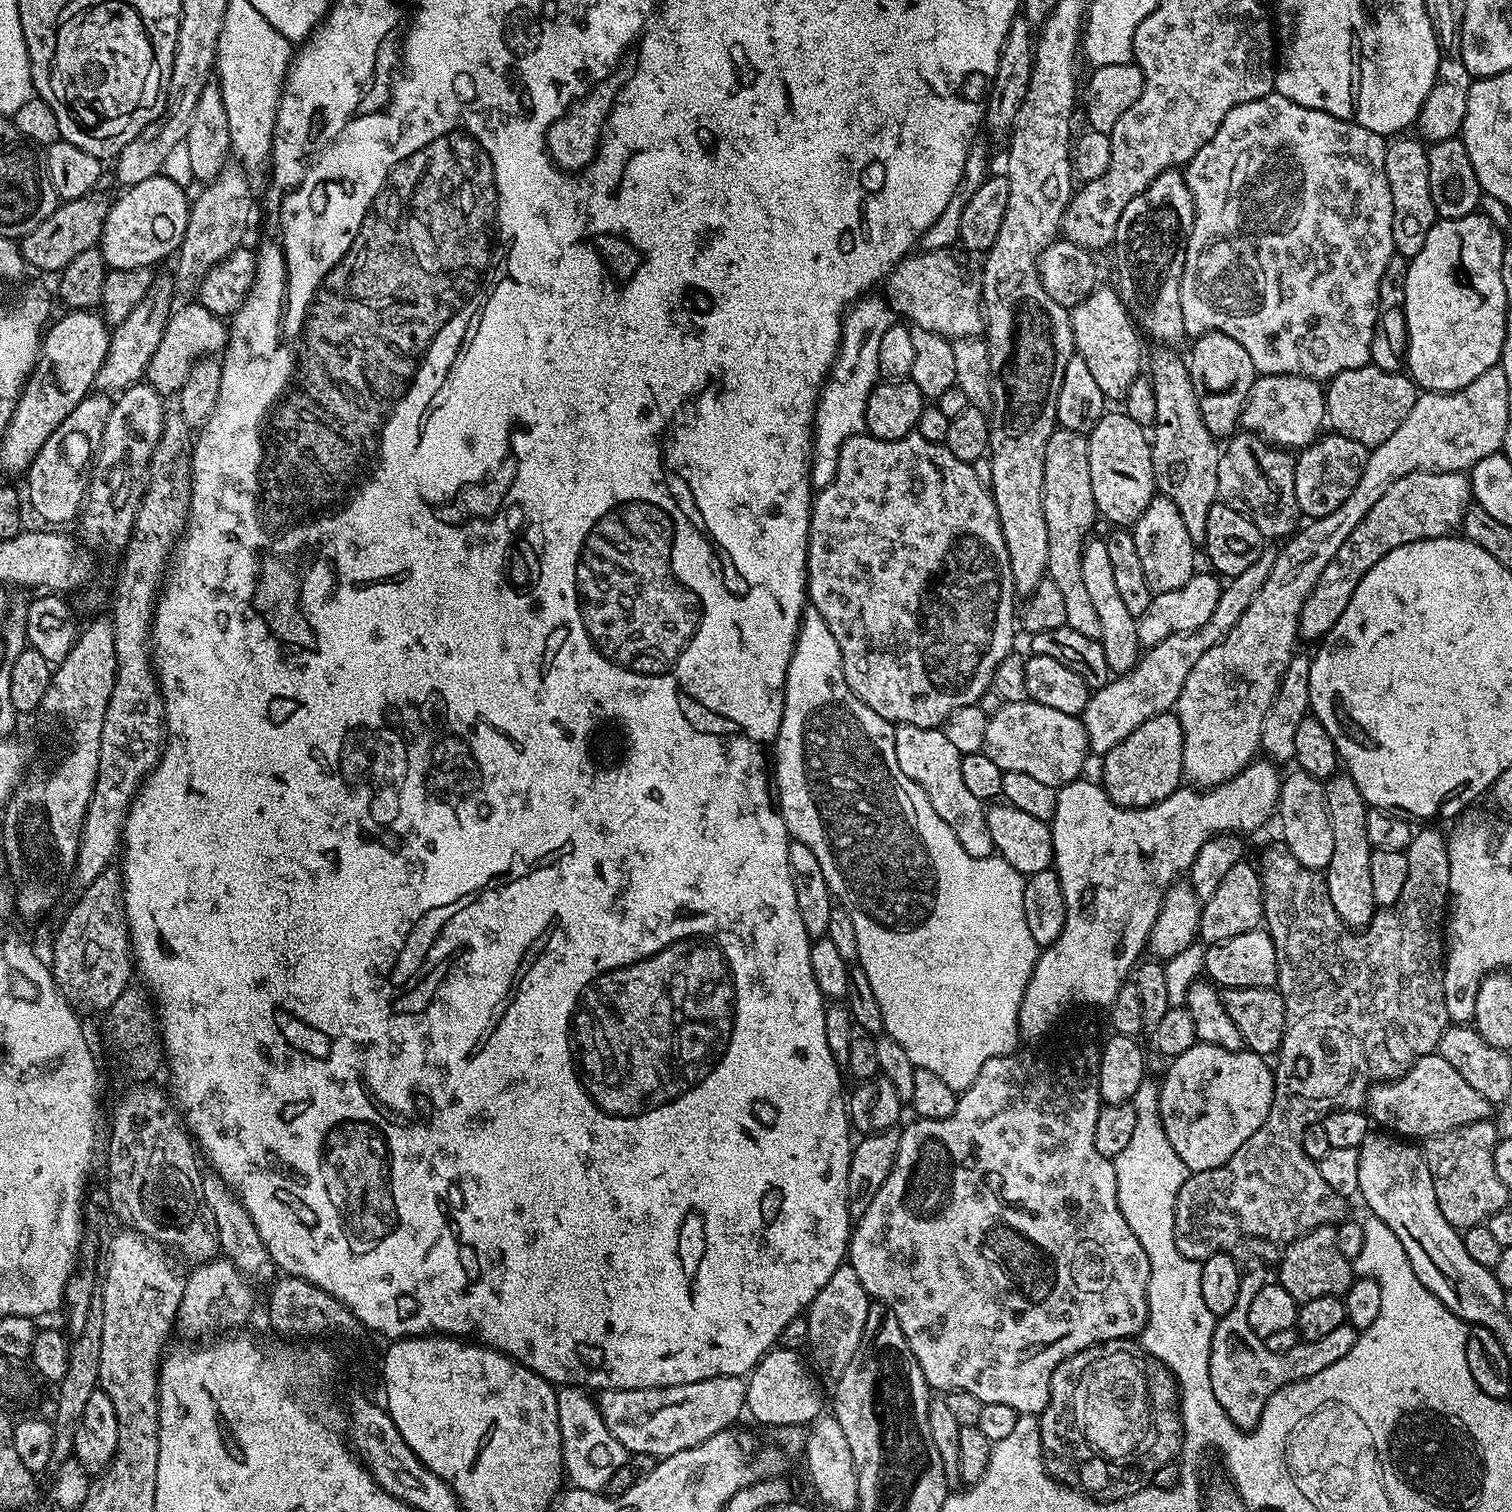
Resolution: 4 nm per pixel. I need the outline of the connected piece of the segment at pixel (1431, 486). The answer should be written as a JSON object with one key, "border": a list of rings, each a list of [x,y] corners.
{"border":[[[1411,472],[1398,478],[1398,482],[1394,482],[1378,502],[1374,502],[1370,514],[1354,526],[1354,534],[1350,534],[1350,538],[1342,542],[1338,554],[1330,558],[1330,566],[1322,570],[1322,578],[1318,578],[1302,606],[1299,635],[1313,642],[1323,640],[1334,622],[1342,618],[1342,610],[1346,610],[1358,582],[1362,582],[1370,566],[1390,554],[1390,550],[1398,550],[1398,546],[1455,533],[1464,523],[1464,513],[1468,511],[1471,500],[1472,485],[1462,472]]]}

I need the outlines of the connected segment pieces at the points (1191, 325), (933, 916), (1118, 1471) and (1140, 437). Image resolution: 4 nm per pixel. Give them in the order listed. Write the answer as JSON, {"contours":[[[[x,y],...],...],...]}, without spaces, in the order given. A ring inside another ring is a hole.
{"contours":[[[[1273,94],[1258,98],[1254,102],[1246,102],[1242,106],[1234,106],[1234,110],[1230,110],[1230,114],[1226,114],[1222,126],[1218,126],[1214,138],[1210,138],[1210,142],[1206,142],[1206,146],[1202,146],[1202,150],[1198,150],[1198,154],[1194,154],[1194,158],[1189,160],[1186,167],[1183,169],[1184,181],[1187,182],[1190,194],[1194,198],[1194,222],[1192,223],[1192,233],[1188,236],[1186,262],[1184,263],[1184,273],[1182,274],[1182,282],[1180,283],[1182,322],[1184,323],[1185,333],[1187,333],[1189,337],[1195,338],[1204,335],[1206,332],[1221,332],[1230,338],[1234,338],[1234,342],[1238,342],[1238,346],[1242,346],[1242,350],[1246,350],[1246,354],[1250,354],[1250,362],[1254,362],[1257,373],[1266,376],[1290,374],[1291,376],[1305,376],[1311,380],[1327,382],[1331,380],[1332,377],[1337,376],[1342,370],[1354,370],[1355,368],[1360,368],[1362,365],[1369,363],[1371,358],[1371,340],[1372,336],[1375,334],[1375,325],[1377,324],[1378,317],[1378,307],[1376,308],[1376,303],[1380,300],[1380,288],[1382,289],[1382,285],[1384,284],[1384,271],[1393,253],[1396,252],[1394,234],[1392,233],[1394,206],[1390,198],[1390,182],[1384,173],[1387,149],[1388,144],[1386,143],[1385,137],[1374,134],[1362,126],[1353,124],[1351,120],[1339,120],[1330,114],[1326,114],[1322,110],[1298,106],[1298,102],[1290,102],[1290,98],[1282,98],[1281,96]]],[[[811,606],[805,607],[800,622],[800,632],[796,635],[796,649],[792,651],[792,661],[784,683],[784,709],[782,722],[774,741],[774,788],[778,793],[780,816],[786,822],[786,830],[792,840],[802,842],[814,850],[814,858],[822,865],[822,874],[826,874],[826,882],[830,886],[833,897],[839,907],[850,914],[854,922],[854,935],[858,938],[858,964],[866,972],[870,987],[881,1006],[884,1019],[883,1031],[906,1050],[910,1062],[916,1068],[930,1070],[938,1074],[946,1086],[950,1086],[957,1094],[964,1092],[978,1078],[978,1070],[990,1062],[990,1058],[1007,1056],[1017,1051],[1016,1043],[1021,1043],[1018,1026],[1018,1010],[1022,1006],[1022,998],[1026,994],[1026,986],[1030,982],[1030,974],[1036,965],[1038,949],[1034,937],[1026,923],[1026,910],[1022,906],[1024,897],[1023,872],[1014,870],[1010,862],[1003,860],[998,854],[991,856],[975,856],[962,850],[962,842],[954,838],[954,830],[938,818],[934,806],[930,806],[930,798],[906,774],[902,774],[902,766],[898,766],[896,753],[896,729],[889,720],[882,719],[866,702],[862,702],[850,690],[846,682],[846,674],[842,666],[842,654],[838,650],[838,642],[834,642],[834,634],[830,634],[830,626],[822,622],[822,614]]],[[[1132,1338],[1095,1344],[1088,1351],[1063,1360],[1052,1375],[1048,1405],[1038,1417],[1044,1469],[1061,1484],[1103,1501],[1121,1500],[1141,1492],[1182,1452],[1184,1424],[1180,1420],[1180,1394],[1176,1377],[1161,1360],[1154,1359]],[[1088,1420],[1092,1420],[1092,1436],[1104,1456],[1088,1456]]],[[[1124,410],[1105,411],[1092,432],[1087,433],[1090,450],[1090,487],[1094,490],[1096,511],[1109,520],[1112,526],[1131,526],[1142,518],[1146,506],[1150,506],[1153,496],[1157,495],[1154,466],[1152,465],[1152,446],[1146,428],[1134,422]]]]}

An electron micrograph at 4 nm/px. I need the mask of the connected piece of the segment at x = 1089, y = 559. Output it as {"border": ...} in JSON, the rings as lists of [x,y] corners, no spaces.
{"border":[[[1089,539],[1082,550],[1082,578],[1086,585],[1086,591],[1102,622],[1102,634],[1099,642],[1104,648],[1106,662],[1113,673],[1128,673],[1136,666],[1142,655],[1142,645],[1136,629],[1137,617],[1126,610],[1122,598],[1118,595],[1116,583],[1114,583],[1114,566],[1110,566],[1110,553],[1106,550],[1106,539]]]}

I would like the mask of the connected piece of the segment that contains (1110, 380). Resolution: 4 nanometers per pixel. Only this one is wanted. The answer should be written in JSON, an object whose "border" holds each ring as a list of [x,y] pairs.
{"border":[[[1097,286],[1082,302],[1071,309],[1072,333],[1076,343],[1075,355],[1081,356],[1090,370],[1094,382],[1098,382],[1098,390],[1109,401],[1123,401],[1130,390],[1136,376],[1141,375],[1140,340],[1131,314],[1120,300],[1120,294],[1115,287]]]}

